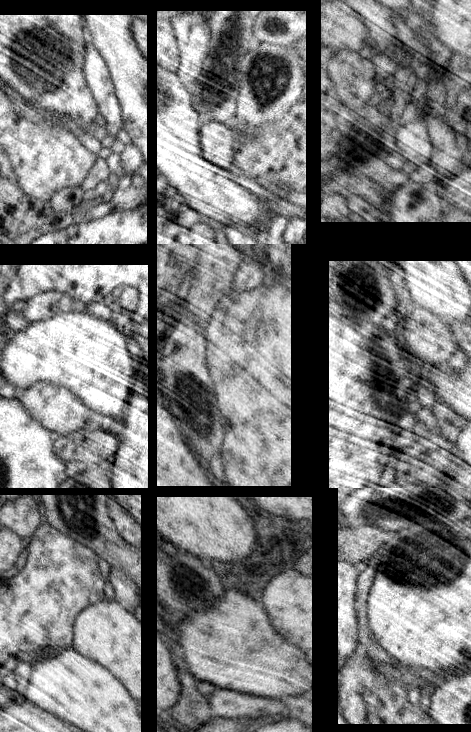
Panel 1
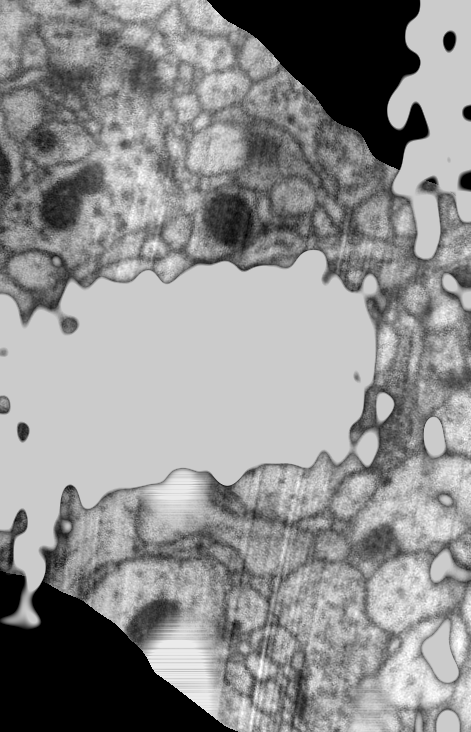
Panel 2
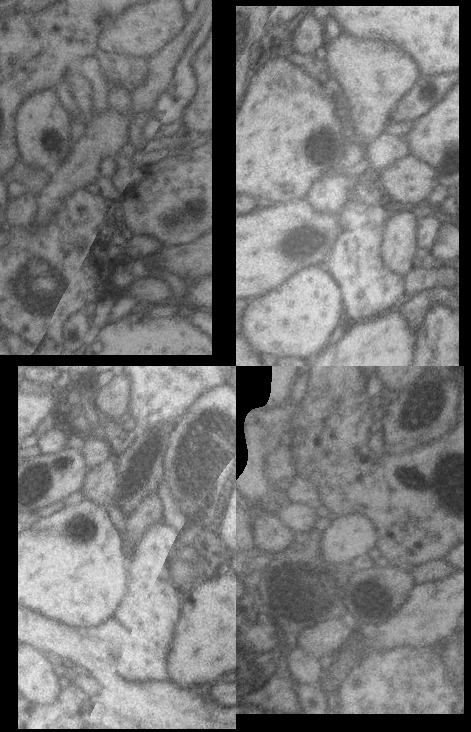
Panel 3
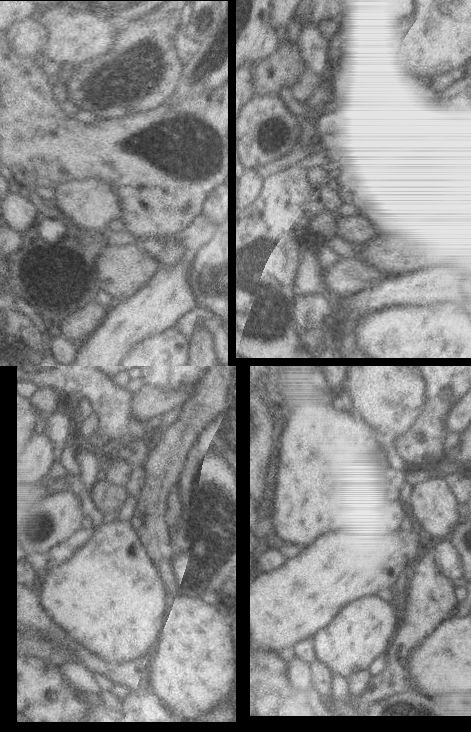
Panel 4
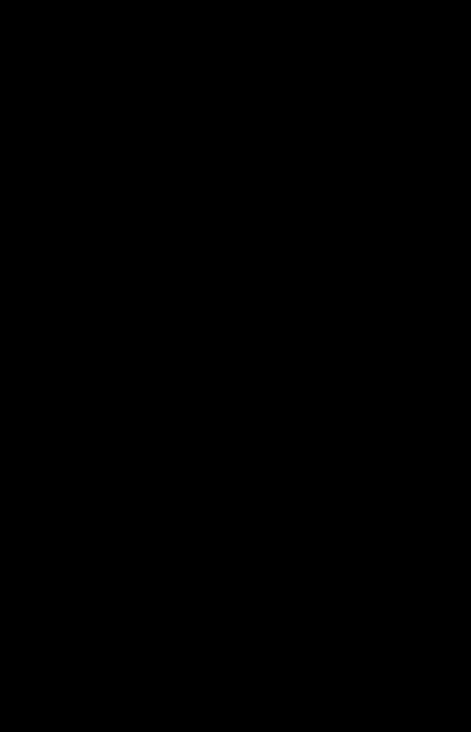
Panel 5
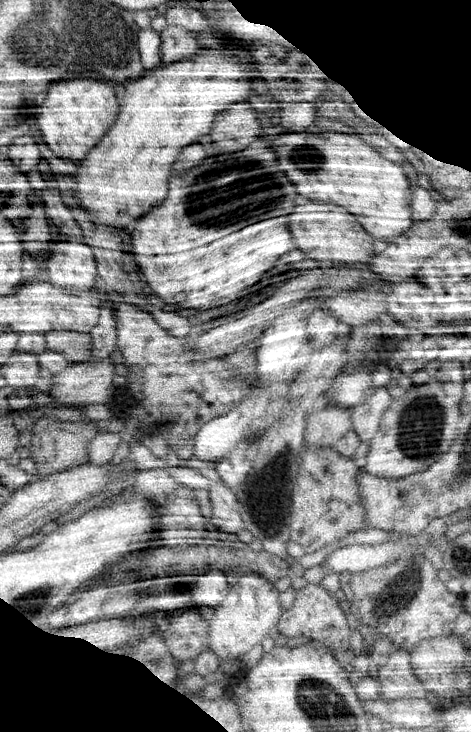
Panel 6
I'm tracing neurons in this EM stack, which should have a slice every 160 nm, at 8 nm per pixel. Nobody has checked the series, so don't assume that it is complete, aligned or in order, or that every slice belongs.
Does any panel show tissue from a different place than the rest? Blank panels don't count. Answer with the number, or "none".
none

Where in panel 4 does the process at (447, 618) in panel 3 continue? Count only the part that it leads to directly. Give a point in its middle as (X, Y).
(167, 297)

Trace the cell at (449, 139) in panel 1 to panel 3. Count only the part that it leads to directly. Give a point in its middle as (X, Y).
(272, 535)

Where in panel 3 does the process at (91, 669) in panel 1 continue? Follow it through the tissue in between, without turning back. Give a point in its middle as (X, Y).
(365, 365)

